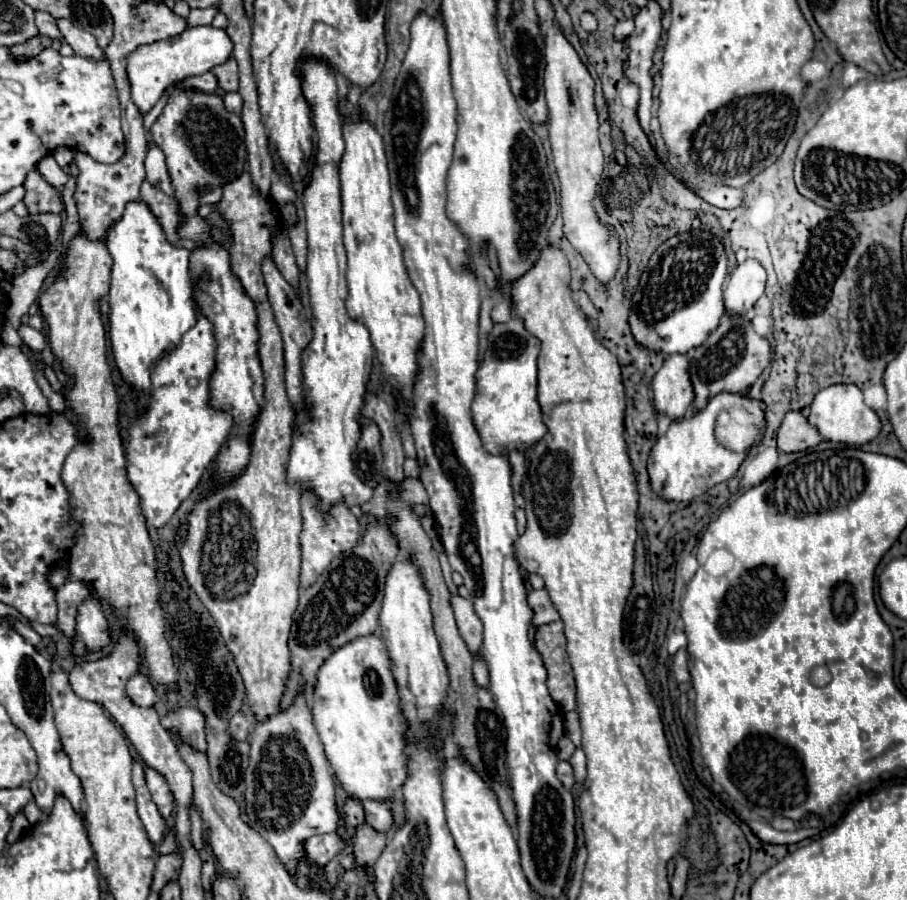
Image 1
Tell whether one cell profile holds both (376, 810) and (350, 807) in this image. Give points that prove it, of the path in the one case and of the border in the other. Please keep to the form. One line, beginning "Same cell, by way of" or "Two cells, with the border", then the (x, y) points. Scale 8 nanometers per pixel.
Two cells, with the border (359, 801), (360, 804), (363, 804), (363, 807), (365, 808), (367, 824)

